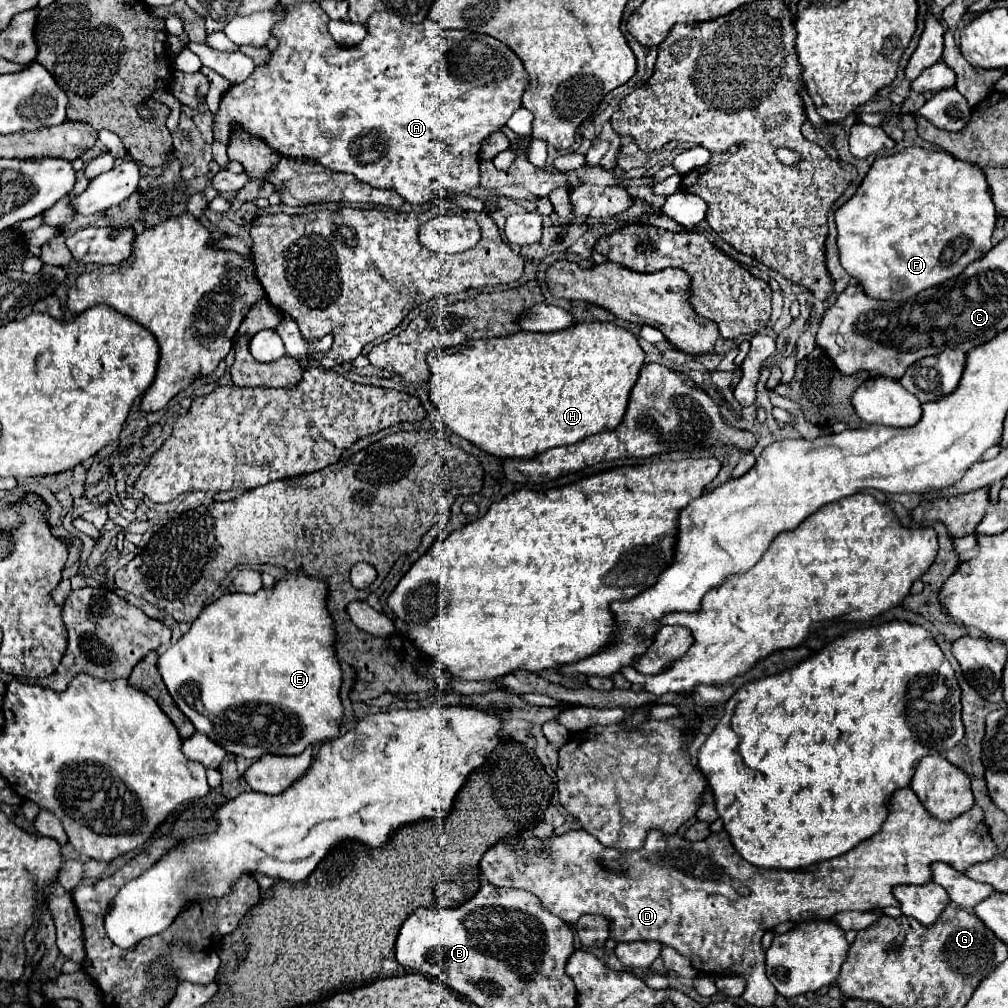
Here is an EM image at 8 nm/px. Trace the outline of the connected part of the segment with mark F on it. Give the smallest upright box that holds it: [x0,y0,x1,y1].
[835,147,997,299]

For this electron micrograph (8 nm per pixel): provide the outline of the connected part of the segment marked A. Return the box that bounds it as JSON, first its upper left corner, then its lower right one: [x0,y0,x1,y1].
[213,1,529,203]

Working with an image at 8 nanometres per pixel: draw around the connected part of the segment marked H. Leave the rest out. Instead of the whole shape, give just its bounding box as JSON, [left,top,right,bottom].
[427,323,645,459]

